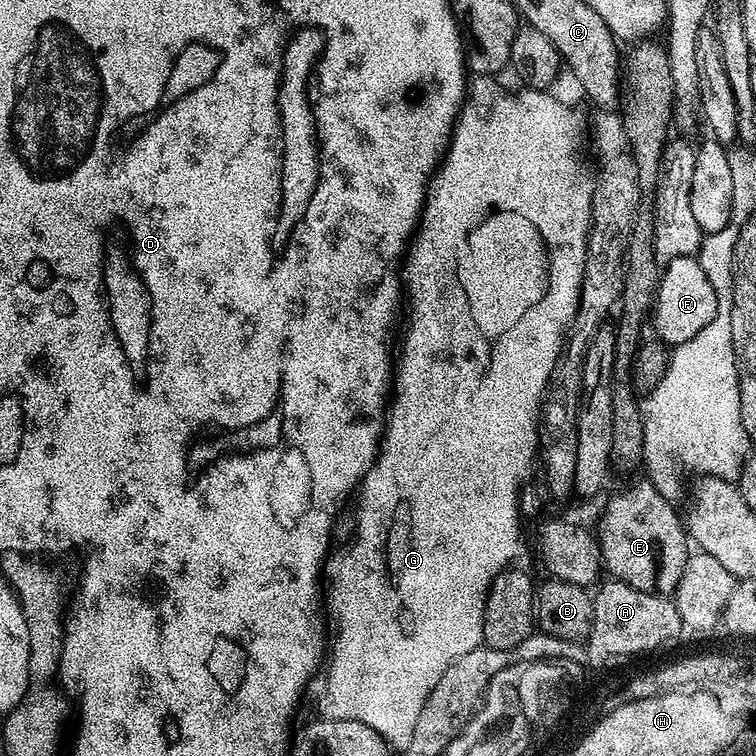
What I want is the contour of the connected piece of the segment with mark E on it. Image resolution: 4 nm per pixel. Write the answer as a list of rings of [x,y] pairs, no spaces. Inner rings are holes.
[[[633,479],[633,484],[622,489],[604,508],[598,531],[600,559],[611,579],[634,586],[634,590],[671,597],[682,578],[682,570],[686,570],[690,537],[681,513],[679,516],[672,509],[673,501],[666,499],[651,480],[638,479]]]

